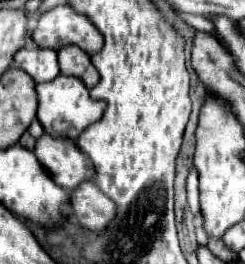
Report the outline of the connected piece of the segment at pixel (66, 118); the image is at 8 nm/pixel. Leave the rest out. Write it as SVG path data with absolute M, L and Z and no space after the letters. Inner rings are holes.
M59 74L51 82L37 84L37 96L39 96L37 118L39 118L41 126L45 128L45 132L51 134L51 136L65 136L73 142L77 142L79 134L89 124L97 122L105 112L105 102L103 100L93 100L89 96L89 90L83 86L83 82L75 80L73 76L65 76L65 74ZM65 124L69 124L71 128L65 130Z

